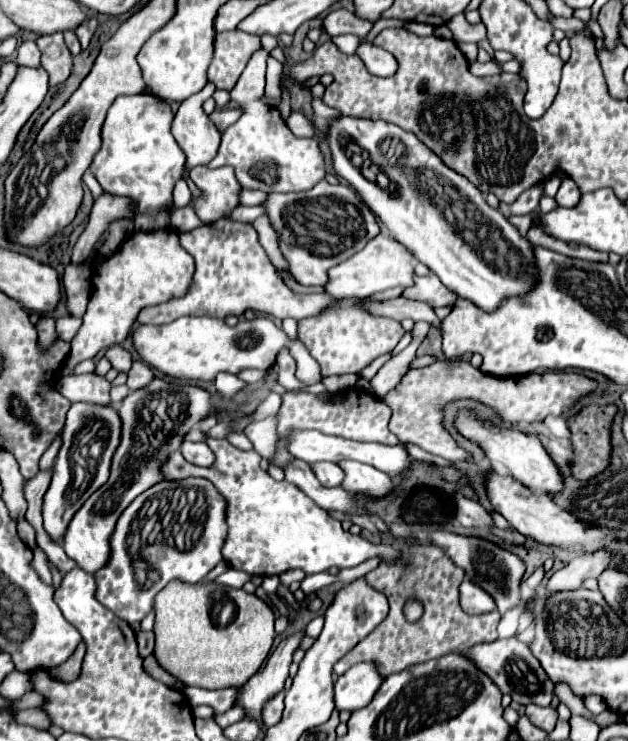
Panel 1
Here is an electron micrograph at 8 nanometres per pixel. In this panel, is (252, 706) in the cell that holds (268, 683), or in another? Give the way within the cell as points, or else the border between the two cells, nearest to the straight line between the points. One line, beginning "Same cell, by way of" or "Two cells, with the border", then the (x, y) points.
Same cell, by way of (257, 694)

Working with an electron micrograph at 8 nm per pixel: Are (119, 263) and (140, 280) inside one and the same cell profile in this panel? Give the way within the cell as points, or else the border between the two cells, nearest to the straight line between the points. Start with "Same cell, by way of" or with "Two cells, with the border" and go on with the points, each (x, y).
Same cell, by way of (132, 268)

